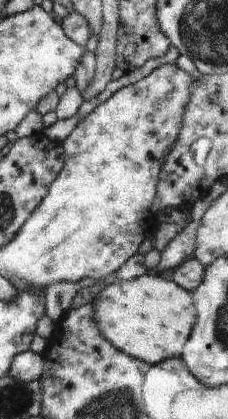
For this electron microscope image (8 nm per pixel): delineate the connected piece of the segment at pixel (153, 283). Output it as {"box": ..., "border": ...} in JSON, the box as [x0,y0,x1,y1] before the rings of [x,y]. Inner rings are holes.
{"box":[93,275,196,365],"border":[[[155,275],[119,280],[103,287],[93,300],[100,332],[118,350],[129,357],[157,365],[169,358],[179,358],[196,320],[191,292]]]}

